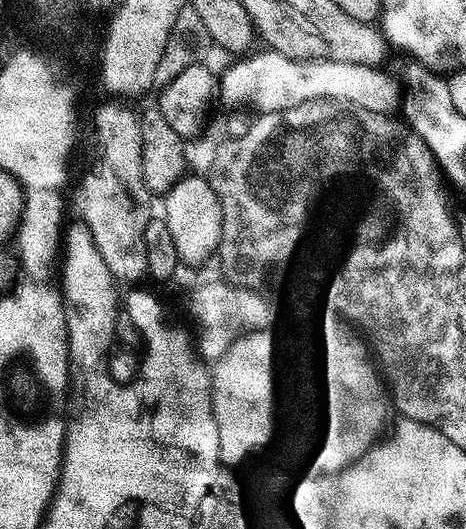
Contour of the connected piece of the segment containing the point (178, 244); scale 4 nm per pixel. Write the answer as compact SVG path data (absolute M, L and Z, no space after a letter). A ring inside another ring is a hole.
M185 174L163 197L162 218L174 240L177 261L184 264L204 264L217 255L222 234L222 212L218 198L203 175Z

